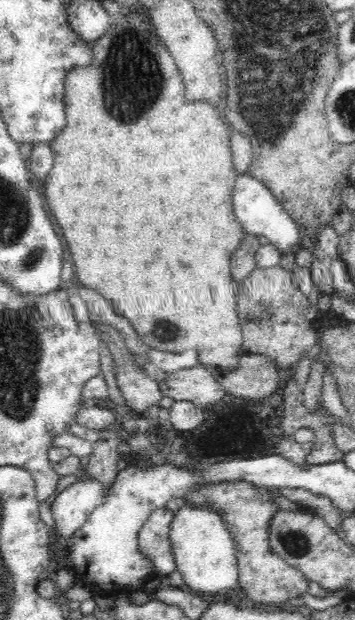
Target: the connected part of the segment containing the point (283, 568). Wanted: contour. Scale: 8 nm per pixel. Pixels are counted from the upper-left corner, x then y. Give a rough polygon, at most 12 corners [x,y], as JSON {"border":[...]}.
{"border":[[247,480],[197,484],[183,499],[229,529],[238,584],[253,602],[287,602],[306,576],[270,547],[280,509]]}

